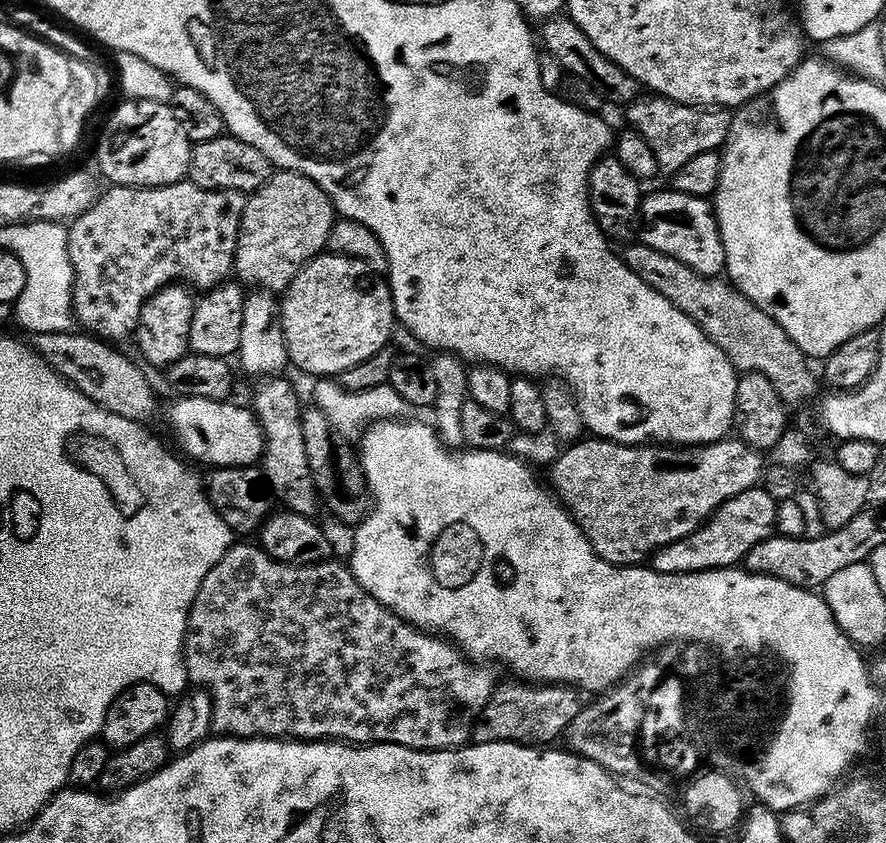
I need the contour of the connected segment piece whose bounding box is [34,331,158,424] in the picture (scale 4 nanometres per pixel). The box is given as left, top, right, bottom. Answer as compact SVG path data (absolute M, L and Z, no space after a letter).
M63 332L62 334L42 334L34 338L34 346L38 353L44 357L49 365L68 383L75 385L80 392L86 394L88 398L111 413L118 414L119 417L128 421L148 424L158 410L158 400L156 392L144 374L143 370L126 355L118 352L111 343L99 337L79 332Z

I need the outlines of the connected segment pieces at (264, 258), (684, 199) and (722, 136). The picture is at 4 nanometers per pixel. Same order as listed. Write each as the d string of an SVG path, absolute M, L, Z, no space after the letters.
M277 171L271 182L255 194L244 211L234 272L245 285L253 284L253 289L283 294L300 271L328 248L338 213L332 197L300 172Z
M675 190L645 195L642 200L642 240L702 276L719 277L728 263L713 205L699 196L687 196Z
M643 98L637 99L635 102L627 105L628 120L633 129L639 132L650 147L653 148L654 154L657 156L657 162L660 164L661 173L675 174L683 170L687 164L694 162L694 158L698 158L707 152L719 153L724 145L728 142L728 136L732 132L733 117L724 110L713 110L711 108L691 108L685 104L676 104L672 100L663 98L648 98L652 100L644 101Z

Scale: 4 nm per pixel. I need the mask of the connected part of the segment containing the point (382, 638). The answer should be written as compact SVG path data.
M237 543L226 554L226 558L222 558L222 562L218 562L218 566L214 566L214 570L210 570L210 574L206 578L206 582L202 586L202 590L196 599L196 605L192 607L192 615L188 617L188 639L184 649L184 659L188 666L188 679L197 689L209 692L214 702L214 718L212 719L212 730L217 737L235 736L237 740L303 740L305 742L343 742L353 746L367 746L370 744L397 744L403 748L413 748L419 752L447 752L454 748L463 748L473 739L477 723L481 716L484 715L486 706L492 701L492 696L498 687L498 679L494 673L488 669L488 666L481 666L479 663L473 662L469 657L460 651L457 645L449 642L447 639L441 638L436 634L429 634L412 624L407 624L401 616L396 616L386 606L382 606L366 591L362 585L356 580L351 567L347 563L336 564L337 562L325 562L323 564L283 564L274 558L270 558L264 553L263 548L252 544Z

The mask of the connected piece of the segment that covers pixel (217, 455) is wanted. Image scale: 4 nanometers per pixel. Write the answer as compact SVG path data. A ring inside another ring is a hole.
M193 396L177 401L172 408L172 428L184 447L185 457L193 456L204 464L212 463L211 467L217 469L247 468L255 465L265 455L264 428L251 407L239 408L233 402Z

